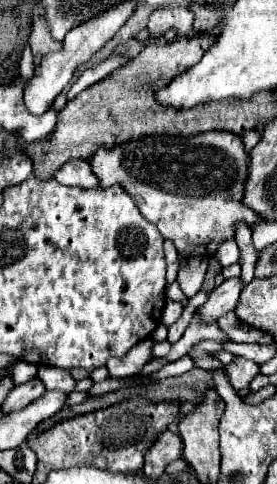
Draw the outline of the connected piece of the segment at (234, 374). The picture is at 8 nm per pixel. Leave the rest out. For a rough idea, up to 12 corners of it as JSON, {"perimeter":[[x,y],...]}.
{"perimeter":[[246,358],[226,366],[230,386],[240,392],[260,374],[260,366]]}

